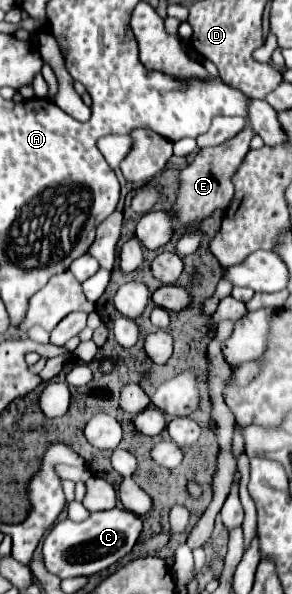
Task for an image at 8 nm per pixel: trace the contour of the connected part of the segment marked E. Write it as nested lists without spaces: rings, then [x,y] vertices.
[[[247,124],[235,138],[225,140],[219,146],[213,148],[201,148],[199,154],[195,156],[195,160],[181,170],[179,178],[181,178],[181,190],[177,196],[177,202],[173,206],[173,212],[177,214],[177,220],[185,226],[197,226],[199,222],[203,222],[213,210],[221,208],[227,210],[229,202],[233,198],[233,184],[231,184],[231,176],[235,174],[237,166],[243,162],[245,154],[249,152],[249,142],[255,136],[255,130],[251,128],[251,124]]]

